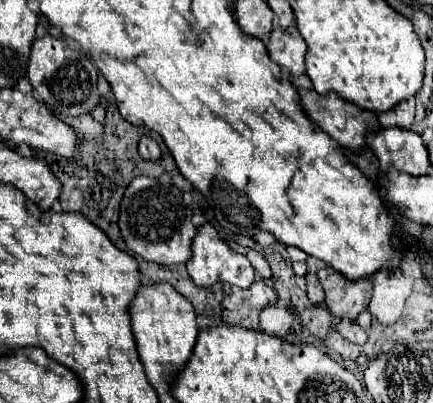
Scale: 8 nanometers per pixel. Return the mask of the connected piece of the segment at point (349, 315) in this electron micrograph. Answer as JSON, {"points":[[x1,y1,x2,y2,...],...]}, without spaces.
{"points":[[332,267,318,271,318,279,326,293,328,311,340,319,356,319,358,313,368,309,372,297,372,279,350,281]]}

